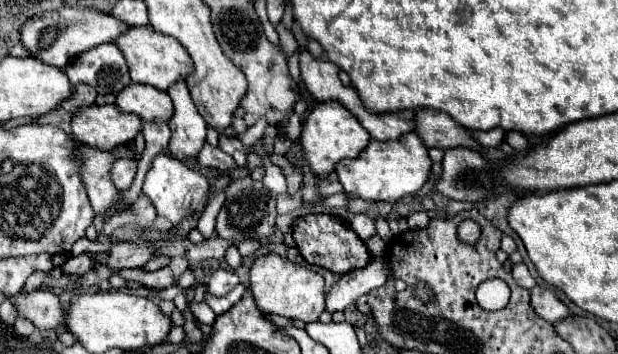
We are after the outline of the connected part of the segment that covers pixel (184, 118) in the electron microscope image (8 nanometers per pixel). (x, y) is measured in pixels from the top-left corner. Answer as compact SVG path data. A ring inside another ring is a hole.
M176 83L168 89L174 101L174 119L168 121L172 131L170 137L170 157L178 161L196 159L198 151L206 143L206 121L198 115L198 109L190 97L186 83Z

